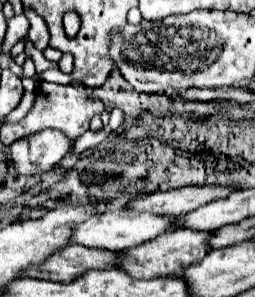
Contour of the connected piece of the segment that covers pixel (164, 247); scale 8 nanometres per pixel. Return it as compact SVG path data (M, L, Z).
M178 228L176 232L172 230L172 232L166 232L166 234L160 234L154 240L148 240L148 242L140 244L138 248L122 250L112 268L124 270L126 274L130 274L134 278L146 278L146 280L172 276L172 274L184 270L186 266L190 266L194 262L200 262L206 256L208 236L212 236L212 234L210 232L192 232L188 228Z

